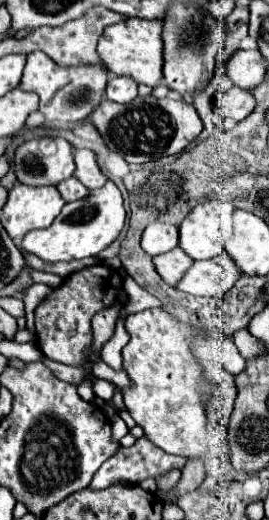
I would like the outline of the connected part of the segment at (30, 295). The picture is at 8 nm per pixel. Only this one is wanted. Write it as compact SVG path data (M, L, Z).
M34 283L31 286L32 287L29 287L25 290L25 295L22 296L22 300L25 304L25 317L27 319L26 328L30 331L34 331L35 315L33 310L35 310L39 302L41 302L41 300L45 298L46 295L49 295L52 290L49 286L41 283Z

